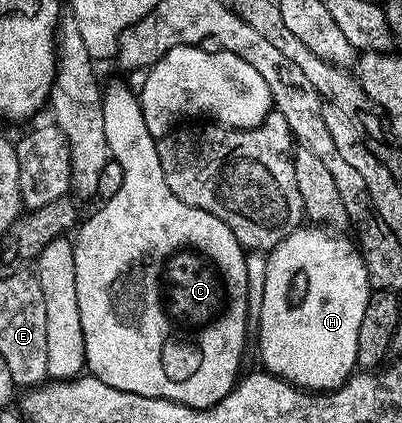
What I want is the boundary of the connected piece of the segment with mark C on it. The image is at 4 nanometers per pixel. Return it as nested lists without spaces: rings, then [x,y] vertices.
[[[112,83],[103,88],[102,94],[104,96],[104,104],[102,105],[102,121],[106,121],[106,141],[108,142],[108,149],[111,158],[117,159],[122,165],[122,189],[118,193],[114,193],[114,197],[103,200],[102,205],[92,216],[89,217],[88,222],[81,222],[78,227],[78,234],[74,237],[74,273],[76,274],[76,284],[78,285],[78,309],[82,313],[82,337],[88,342],[86,345],[86,357],[84,362],[87,370],[91,374],[96,375],[102,381],[106,381],[106,385],[110,385],[114,389],[122,389],[123,391],[136,391],[142,397],[154,397],[155,399],[169,399],[175,403],[181,403],[187,407],[212,407],[216,403],[222,401],[222,397],[226,397],[232,392],[233,387],[238,382],[238,376],[241,374],[240,362],[244,359],[244,346],[250,340],[250,334],[247,331],[247,283],[246,283],[246,261],[245,248],[240,246],[240,242],[234,237],[234,233],[230,233],[230,229],[222,221],[218,221],[218,217],[214,217],[214,213],[206,213],[206,209],[198,209],[194,205],[186,205],[186,201],[178,201],[178,197],[174,197],[174,193],[170,193],[170,185],[166,185],[166,177],[162,177],[162,165],[158,161],[158,149],[156,148],[156,138],[150,133],[150,129],[146,129],[146,117],[142,117],[144,104],[124,83]]]

